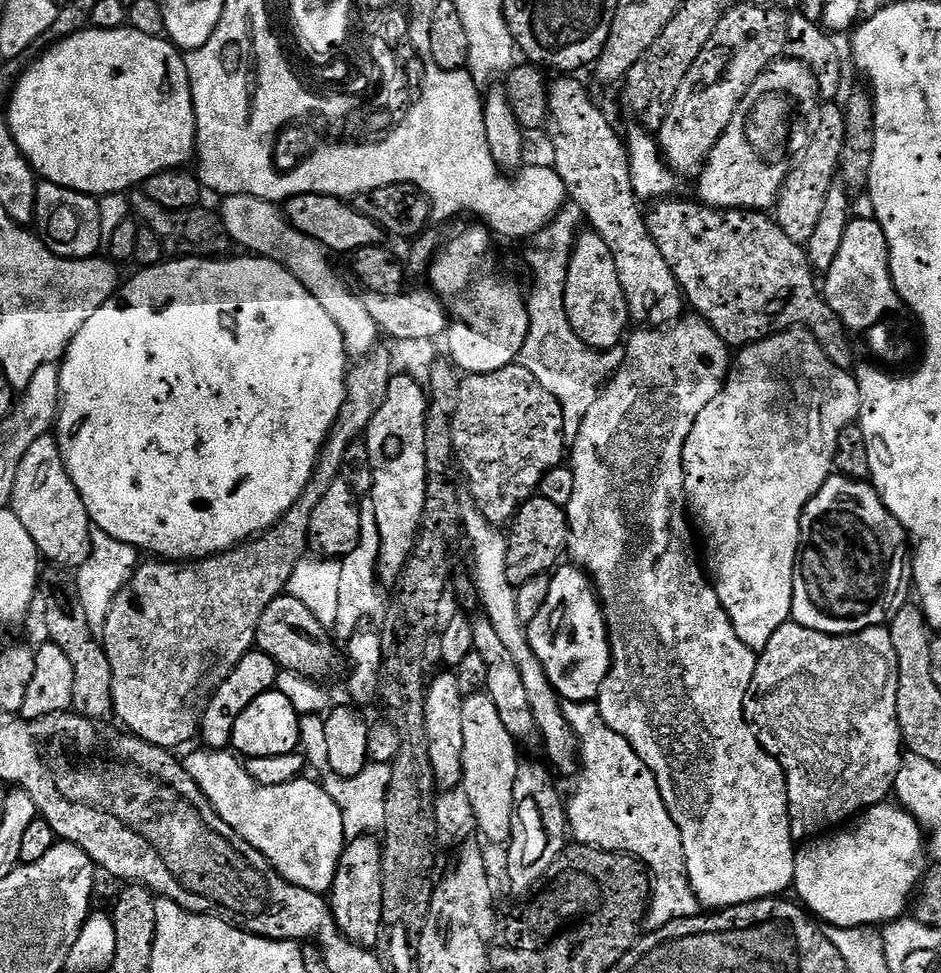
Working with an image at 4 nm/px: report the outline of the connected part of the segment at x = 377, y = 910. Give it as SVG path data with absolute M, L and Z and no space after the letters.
M375 835L353 836L345 843L334 874L330 907L336 928L347 940L359 948L375 949L382 926L382 844Z

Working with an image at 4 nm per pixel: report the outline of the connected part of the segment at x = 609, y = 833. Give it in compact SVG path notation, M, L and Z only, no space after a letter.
M568 702L564 704L564 717L568 722L574 734L576 735L576 743L578 745L578 777L580 781L576 784L576 793L572 796L572 801L569 799L566 804L566 811L568 813L568 827L571 835L574 837L577 844L589 844L591 848L601 848L607 852L627 852L628 855L636 857L636 859L643 861L644 867L648 869L653 876L652 890L650 893L650 903L646 913L649 921L656 920L657 925L669 924L675 920L684 920L688 916L695 916L698 912L698 901L696 895L692 893L692 887L688 883L688 871L684 865L684 847L682 846L682 838L678 826L674 822L674 818L670 818L670 814L666 810L666 802L662 798L662 794L658 790L658 782L656 775L646 766L646 762L642 762L642 758L630 746L630 742L626 742L626 738L622 738L622 734L618 734L614 730L610 730L610 726L606 726L606 722L600 716L600 706L596 702Z

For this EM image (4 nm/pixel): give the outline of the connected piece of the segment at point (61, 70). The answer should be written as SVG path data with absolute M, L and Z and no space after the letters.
M85 26L78 32L73 32L57 40L32 65L21 71L14 87L6 101L8 126L14 134L14 142L22 150L22 154L30 162L32 171L41 181L57 184L75 192L84 192L88 196L103 198L109 194L124 194L137 186L143 185L154 174L165 172L171 168L184 168L193 159L196 150L196 115L188 77L188 61L171 40L164 36L142 34L130 26L123 28L93 28Z

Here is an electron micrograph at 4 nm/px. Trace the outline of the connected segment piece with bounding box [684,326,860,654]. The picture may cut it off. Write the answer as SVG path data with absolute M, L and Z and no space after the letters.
M797 326L797 327L795 327L795 328L788 328L788 329L787 329L787 330L785 330L785 332L776 332L776 333L774 333L774 334L773 334L773 335L772 335L772 336L767 336L767 337L766 337L766 338L765 338L765 340L759 340L759 341L758 341L758 342L757 342L757 344L745 344L745 345L744 345L744 347L743 347L743 348L741 348L741 349L739 349L739 352L738 352L738 355L737 355L737 356L740 356L740 357L738 357L738 358L737 358L737 360L736 360L736 357L735 357L735 360L734 360L734 367L733 367L733 368L732 368L732 369L731 369L731 371L729 371L729 373L728 373L728 378L727 378L727 380L725 380L725 381L724 381L724 387L723 387L723 388L721 388L721 390L720 390L720 393L718 393L718 395L717 395L717 396L716 396L716 397L715 397L715 398L714 398L714 402L710 402L710 403L708 403L708 404L707 404L707 406L705 406L705 407L704 407L704 408L703 408L703 409L702 409L702 414L698 414L698 418L694 418L694 430L690 430L690 438L686 438L686 446L685 446L685 447L684 447L684 499L685 499L685 501L686 501L686 508L687 508L687 511L688 511L688 512L689 512L689 513L690 513L690 516L691 516L691 519L692 519L692 520L693 520L693 521L694 521L694 524L695 524L695 527L696 527L696 528L697 528L697 529L698 529L698 532L699 532L699 528L698 528L698 527L700 527L700 532L701 532L701 534L702 534L702 535L704 535L704 536L705 536L705 540L704 540L704 556L705 556L705 558L706 558L706 559L708 559L708 564L707 564L707 563L706 563L706 572L707 572L707 575L708 575L708 576L709 576L709 577L710 577L710 579L711 579L711 581L712 581L712 583L713 583L713 585L714 585L714 587L715 587L715 589L716 589L716 593L717 593L717 594L718 594L718 598L719 598L719 599L720 599L720 601L721 601L721 602L722 602L722 606L723 606L723 607L724 607L724 609L725 609L725 610L726 610L726 614L727 614L727 615L728 615L728 617L729 617L729 618L730 618L730 622L731 622L731 623L732 623L732 625L733 625L733 626L735 626L735 628L736 628L736 633L737 633L737 634L738 634L738 638L742 638L742 642L743 642L743 643L744 643L744 644L745 644L745 645L746 645L746 646L750 646L750 647L751 647L751 648L752 648L752 650L753 650L753 652L755 652L755 653L757 653L757 654L759 654L759 653L761 653L761 652L763 652L763 650L764 650L764 647L766 647L766 645L767 645L767 644L768 644L768 643L769 643L769 642L770 642L770 638L771 638L771 637L772 637L772 635L773 635L773 634L774 634L774 633L775 633L775 632L777 632L777 630L779 630L779 629L780 629L780 628L781 628L781 627L782 627L782 626L783 626L783 625L784 625L784 624L786 624L786 623L789 623L789 620L790 620L790 617L791 617L791 614L792 614L792 591L793 591L793 590L794 590L794 582L793 582L793 581L792 581L792 579L793 579L793 578L794 578L794 569L795 569L795 568L796 568L796 553L797 553L797 552L799 552L799 551L800 551L800 519L801 519L801 518L802 518L802 514L803 514L803 513L804 513L804 507L806 507L806 505L808 505L808 503L810 503L810 502L811 502L811 500L812 500L812 499L813 499L813 498L814 498L814 494L818 494L818 490L819 490L819 489L820 489L820 488L821 488L821 486L822 486L822 485L824 485L824 483L826 483L826 481L827 481L827 480L828 480L828 478L829 478L829 476L831 476L831 475L833 475L833 472L834 472L834 465L833 465L833 463L832 463L832 459L833 459L833 458L834 458L834 450L835 450L835 449L836 449L836 447L837 447L837 446L838 446L838 434L842 434L842 430L843 430L843 429L844 429L844 428L845 428L845 427L846 427L846 425L847 425L847 424L851 424L851 423L853 423L853 421L855 421L855 420L856 420L856 419L857 419L857 417L859 417L859 415L860 415L860 391L859 391L859 390L858 390L858 386L857 386L857 385L856 385L856 378L855 378L855 375L853 375L853 373L852 373L852 372L851 372L851 371L849 371L849 369L846 369L846 368L839 368L839 367L838 367L838 366L834 366L834 362L830 362L830 358L829 358L829 357L828 357L828 355L826 355L826 353L825 353L825 352L824 352L824 351L823 351L823 350L822 350L822 346L821 346L821 345L820 345L820 343L818 343L818 342L817 342L817 340L816 340L816 339L814 339L814 338L813 338L813 337L812 337L812 333L811 333L811 332L809 332L809 331L808 331L808 329L807 329L807 328L805 328L805 327L803 327L803 326Z

